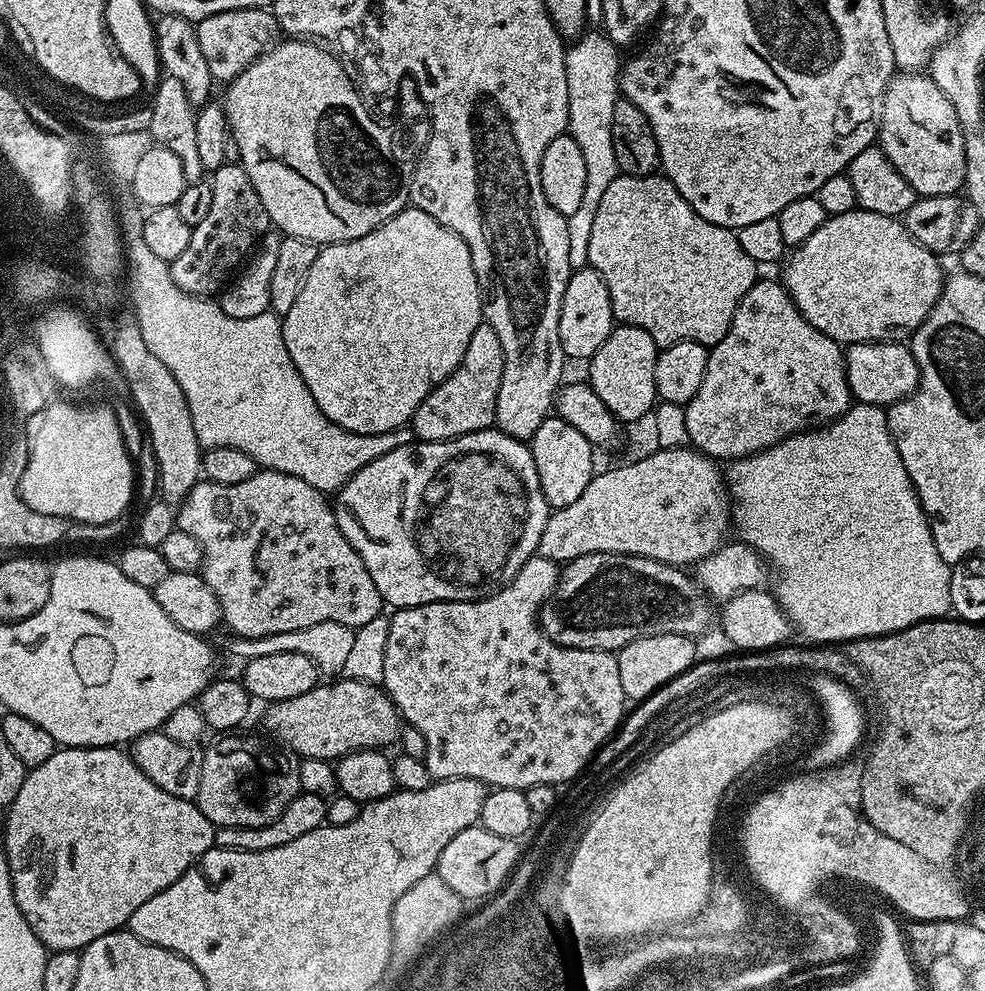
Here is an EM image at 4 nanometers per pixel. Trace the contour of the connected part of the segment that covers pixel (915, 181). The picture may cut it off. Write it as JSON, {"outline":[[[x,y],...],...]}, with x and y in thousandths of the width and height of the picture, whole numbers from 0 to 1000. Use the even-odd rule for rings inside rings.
{"outline":[[[915,72],[907,76],[902,89],[891,106],[891,148],[904,159],[908,172],[924,184],[931,199],[936,198],[969,198],[979,189],[981,176],[981,155],[977,127],[973,127],[973,115],[969,115],[969,107],[964,107],[964,99],[952,91],[945,76],[937,72]]]}

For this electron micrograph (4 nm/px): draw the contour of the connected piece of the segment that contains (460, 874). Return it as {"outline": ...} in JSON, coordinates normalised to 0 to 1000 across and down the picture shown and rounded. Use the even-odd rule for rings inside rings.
{"outline":[[[474,836],[454,852],[453,858],[449,858],[443,871],[442,883],[447,884],[449,890],[453,890],[453,894],[457,894],[457,898],[461,898],[468,909],[490,909],[503,905],[517,891],[517,885],[524,877],[530,863],[528,854],[525,849],[506,846],[506,842],[497,842],[497,838],[492,836]]]}

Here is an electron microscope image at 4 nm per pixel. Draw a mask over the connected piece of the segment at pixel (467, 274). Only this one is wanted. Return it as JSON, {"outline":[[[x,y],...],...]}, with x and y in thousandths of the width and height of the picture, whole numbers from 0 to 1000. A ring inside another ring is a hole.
{"outline":[[[412,208],[404,216],[400,216],[391,226],[385,226],[376,236],[368,236],[368,240],[352,242],[346,246],[331,246],[322,253],[319,264],[311,276],[311,285],[302,299],[295,300],[292,316],[287,316],[288,344],[290,353],[294,353],[294,361],[307,377],[307,385],[311,385],[311,394],[319,398],[319,406],[323,406],[323,414],[335,422],[343,430],[355,434],[359,438],[392,438],[401,432],[411,431],[418,419],[428,410],[428,406],[457,376],[469,365],[473,357],[473,349],[477,349],[477,341],[481,341],[481,333],[489,326],[491,301],[487,298],[485,281],[481,276],[481,264],[477,260],[477,252],[461,232],[449,228],[445,220],[437,220],[432,212],[421,208]]]}

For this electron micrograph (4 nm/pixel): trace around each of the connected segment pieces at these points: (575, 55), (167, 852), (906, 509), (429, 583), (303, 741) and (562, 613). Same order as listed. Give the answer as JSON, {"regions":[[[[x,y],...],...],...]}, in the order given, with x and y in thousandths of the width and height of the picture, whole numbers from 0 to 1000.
{"regions":[[[[597,30],[588,37],[587,42],[573,53],[575,59],[575,91],[577,92],[577,128],[576,136],[587,143],[591,150],[591,160],[595,163],[595,193],[591,196],[591,205],[583,216],[576,218],[579,232],[579,264],[582,271],[594,269],[597,266],[597,253],[599,252],[599,231],[603,228],[603,216],[607,216],[607,204],[611,204],[611,196],[623,184],[625,178],[630,177],[627,159],[623,159],[623,143],[619,139],[619,123],[623,119],[623,107],[630,100],[629,71],[631,68],[630,49],[622,44],[612,31]]],[[[62,754],[43,773],[27,776],[22,793],[18,801],[12,806],[12,810],[7,812],[8,824],[4,827],[4,852],[2,859],[6,862],[8,873],[10,874],[10,886],[12,887],[12,897],[14,898],[14,910],[18,918],[30,930],[30,938],[39,942],[39,947],[44,951],[46,958],[50,962],[54,961],[81,961],[88,953],[95,951],[95,947],[104,947],[104,942],[123,939],[129,933],[130,927],[144,914],[144,910],[156,906],[169,894],[181,890],[185,882],[194,872],[198,872],[205,862],[209,862],[219,851],[219,836],[205,821],[202,813],[193,807],[186,807],[177,801],[169,801],[134,767],[129,758],[121,754],[116,755],[67,755]]],[[[866,407],[851,423],[844,424],[841,428],[819,436],[808,436],[778,454],[742,465],[737,472],[737,487],[743,504],[741,525],[745,530],[745,537],[751,540],[748,542],[754,548],[766,553],[783,572],[785,569],[792,576],[786,600],[792,615],[799,620],[803,633],[807,637],[809,634],[820,645],[817,647],[825,651],[852,651],[854,648],[915,637],[935,626],[957,623],[963,617],[966,573],[958,566],[956,559],[952,559],[952,551],[948,551],[948,539],[942,530],[942,520],[934,510],[930,492],[920,478],[920,470],[916,470],[912,450],[908,450],[902,433],[902,417],[894,409]]],[[[501,430],[493,434],[485,434],[481,438],[466,440],[464,444],[431,444],[404,450],[380,462],[380,466],[368,470],[368,474],[363,474],[363,478],[359,478],[359,482],[351,485],[345,491],[345,495],[340,497],[339,516],[351,547],[359,551],[372,575],[376,575],[376,583],[380,583],[380,591],[384,591],[384,599],[390,604],[391,610],[404,615],[450,605],[485,605],[509,586],[519,585],[522,579],[526,579],[526,575],[530,575],[530,571],[539,561],[545,560],[558,514],[550,498],[550,486],[546,486],[546,474],[542,470],[539,451],[533,445],[523,444],[518,438]]],[[[342,684],[338,690],[322,689],[320,694],[311,696],[311,700],[303,700],[303,704],[290,704],[271,711],[272,719],[268,723],[268,731],[277,739],[275,742],[291,758],[308,765],[327,765],[342,768],[353,759],[362,759],[369,755],[393,756],[393,751],[401,752],[408,734],[408,724],[398,709],[397,702],[389,693],[373,690],[372,687]]],[[[622,557],[591,559],[591,563],[583,563],[572,570],[569,586],[560,596],[560,602],[548,616],[548,635],[564,650],[576,654],[606,656],[628,656],[649,642],[692,640],[711,644],[722,630],[724,633],[725,609],[706,584],[694,577],[697,576],[655,561],[637,561]]]]}

